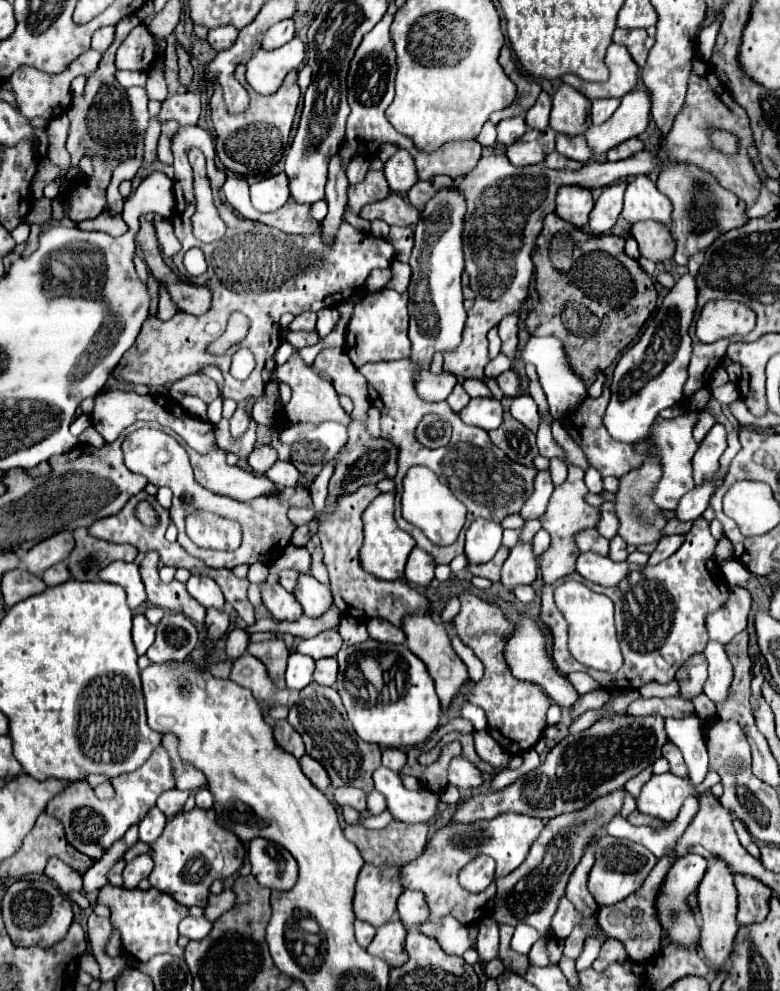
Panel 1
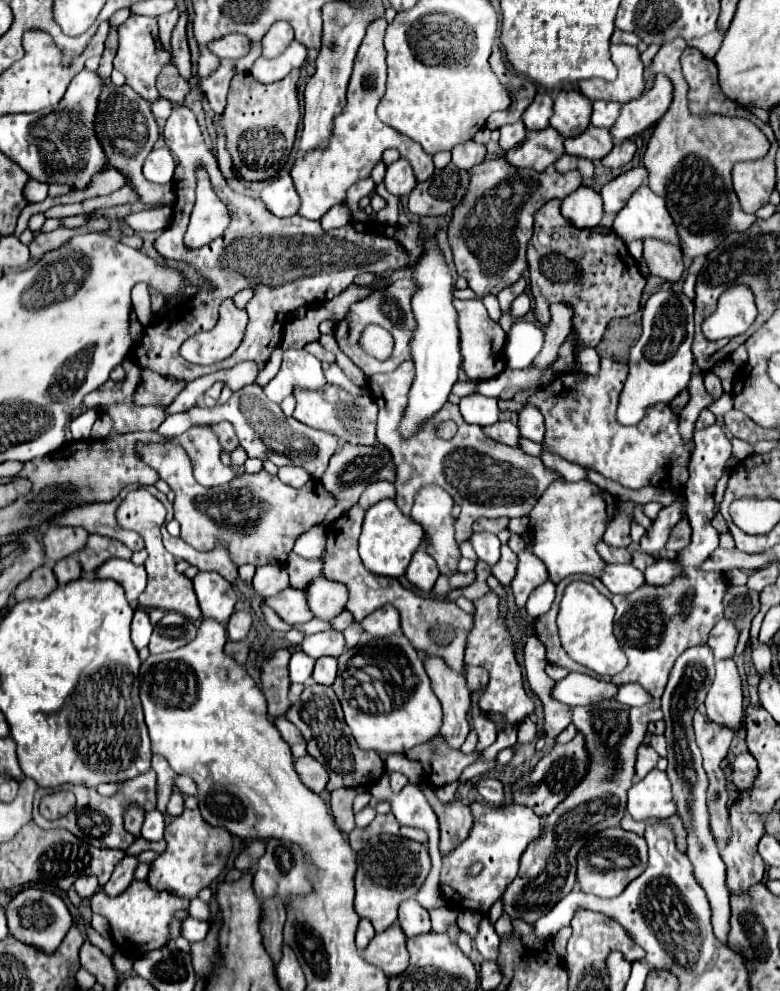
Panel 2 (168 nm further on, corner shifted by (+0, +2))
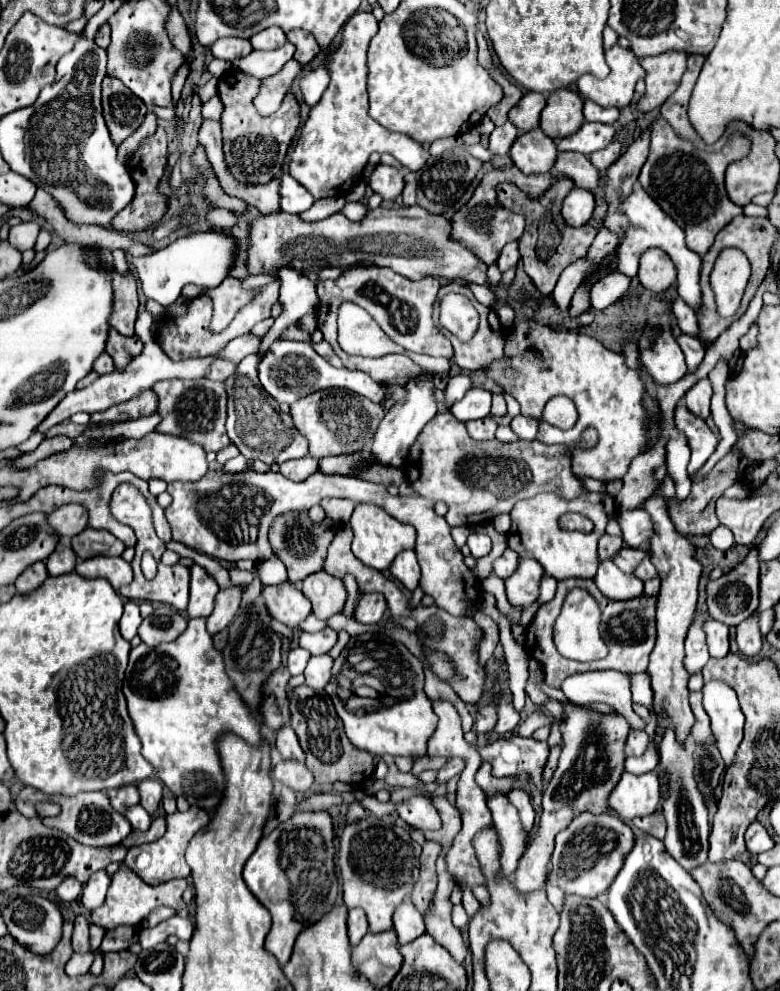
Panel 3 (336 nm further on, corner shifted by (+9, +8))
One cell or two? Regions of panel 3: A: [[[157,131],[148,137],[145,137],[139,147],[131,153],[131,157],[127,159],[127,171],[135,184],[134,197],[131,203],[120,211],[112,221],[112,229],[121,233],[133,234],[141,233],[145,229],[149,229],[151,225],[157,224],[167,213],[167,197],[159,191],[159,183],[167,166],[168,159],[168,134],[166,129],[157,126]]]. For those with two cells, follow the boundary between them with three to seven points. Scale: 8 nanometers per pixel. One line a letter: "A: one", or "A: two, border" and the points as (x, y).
A: one

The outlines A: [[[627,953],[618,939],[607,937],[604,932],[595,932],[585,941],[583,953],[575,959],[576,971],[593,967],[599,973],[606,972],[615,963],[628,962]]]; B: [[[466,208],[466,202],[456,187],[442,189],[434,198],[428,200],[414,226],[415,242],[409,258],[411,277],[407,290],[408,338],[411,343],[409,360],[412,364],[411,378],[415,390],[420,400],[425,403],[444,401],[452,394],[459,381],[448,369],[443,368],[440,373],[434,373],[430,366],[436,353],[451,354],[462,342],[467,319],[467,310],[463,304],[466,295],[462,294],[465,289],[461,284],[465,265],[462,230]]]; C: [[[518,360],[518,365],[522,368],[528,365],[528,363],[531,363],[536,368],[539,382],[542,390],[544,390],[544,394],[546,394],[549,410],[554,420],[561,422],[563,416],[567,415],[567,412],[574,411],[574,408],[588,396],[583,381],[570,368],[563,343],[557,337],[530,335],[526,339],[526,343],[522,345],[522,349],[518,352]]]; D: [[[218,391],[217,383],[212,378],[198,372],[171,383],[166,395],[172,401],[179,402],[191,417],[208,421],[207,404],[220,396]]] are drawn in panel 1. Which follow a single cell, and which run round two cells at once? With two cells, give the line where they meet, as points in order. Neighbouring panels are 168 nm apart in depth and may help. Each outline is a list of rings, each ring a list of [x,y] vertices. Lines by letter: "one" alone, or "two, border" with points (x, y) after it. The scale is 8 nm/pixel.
A: two, border (607, 937), (603, 941), (591, 966)
B: one
C: one
D: two, border (180, 402), (185, 396), (190, 395), (198, 396), (206, 404)

